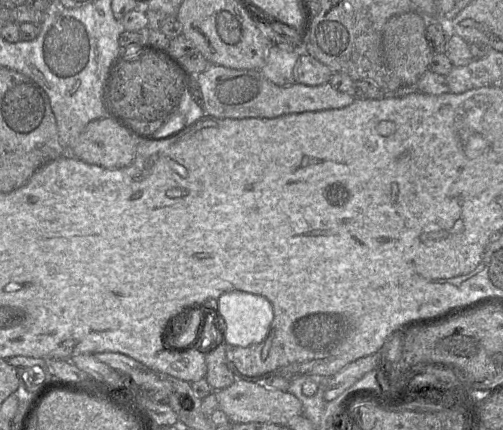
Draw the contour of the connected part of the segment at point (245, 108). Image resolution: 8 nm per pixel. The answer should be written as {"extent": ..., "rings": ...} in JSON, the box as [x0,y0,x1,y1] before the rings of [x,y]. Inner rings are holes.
{"extent":[195,64,356,118],"rings":[[[210,64],[205,71],[195,75],[195,80],[197,80],[202,94],[204,114],[218,118],[275,118],[289,113],[340,109],[349,106],[356,99],[353,93],[337,91],[329,82],[315,86],[297,82],[279,86],[268,80],[260,69],[232,69],[217,64]]]}

